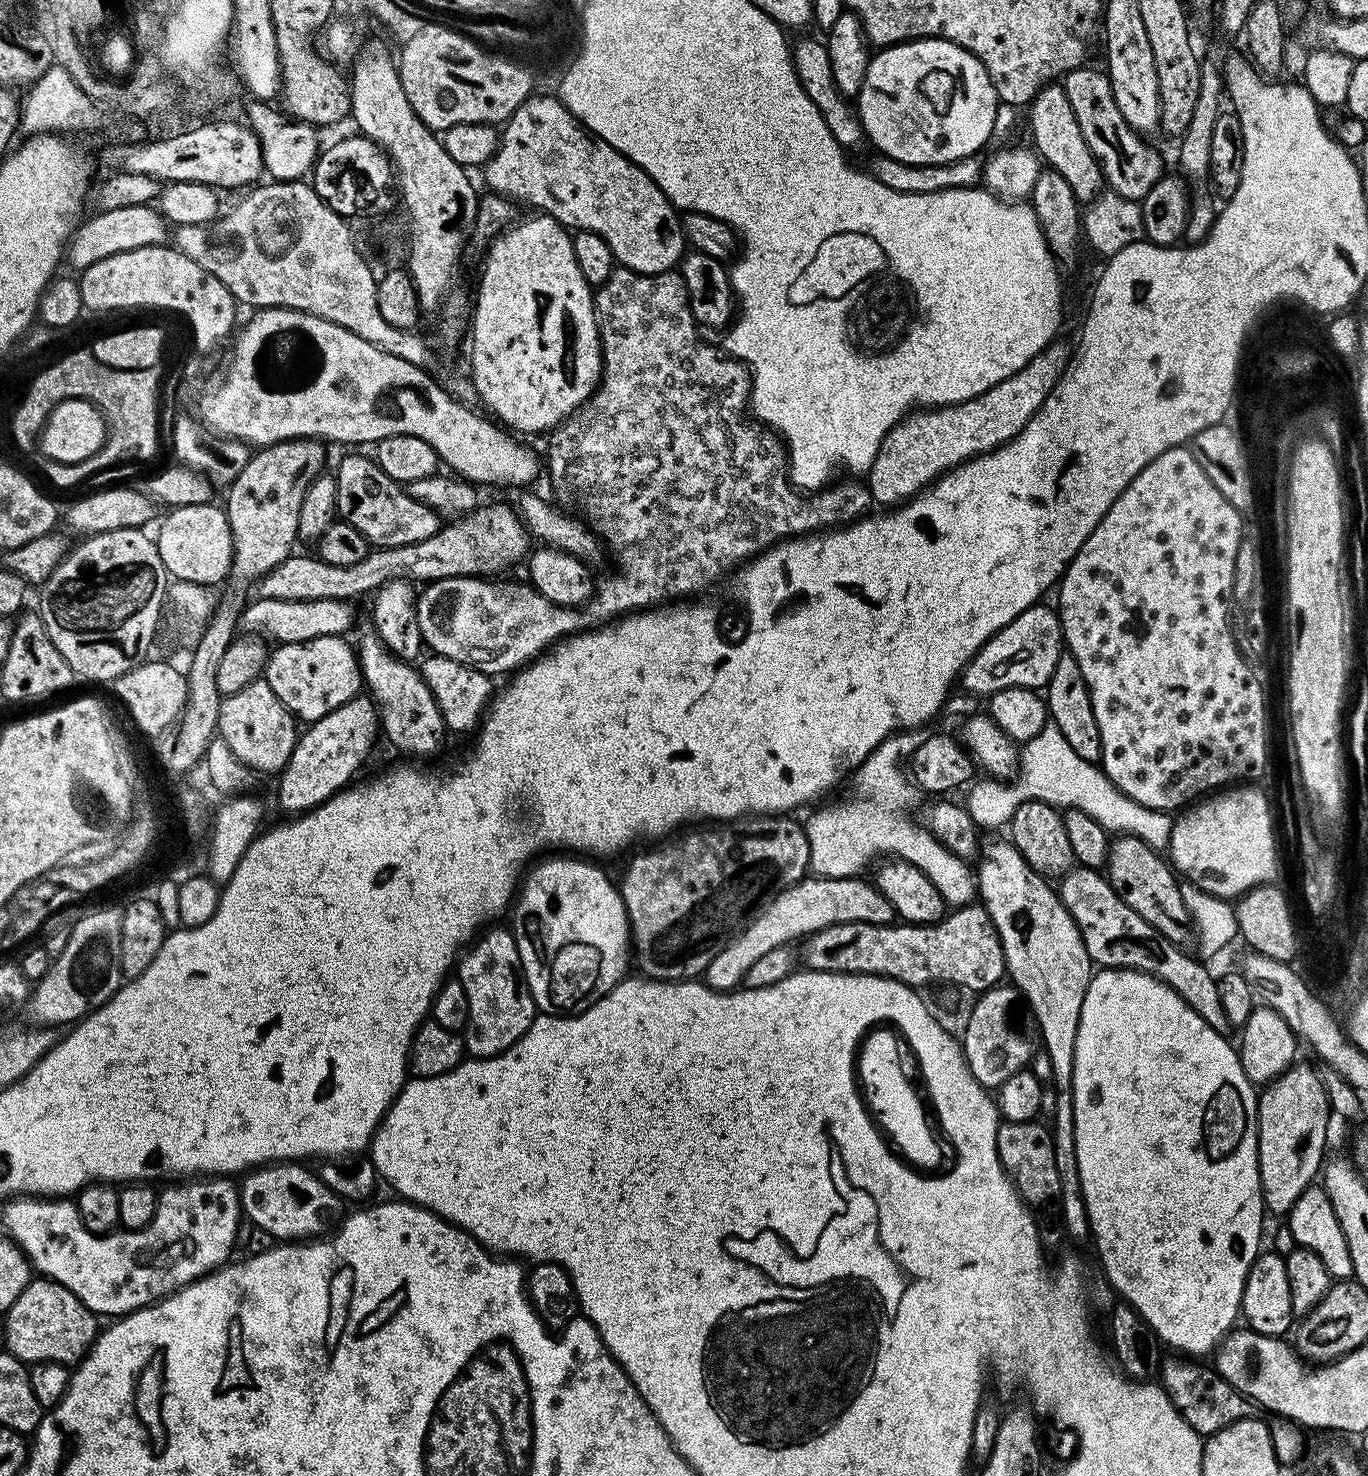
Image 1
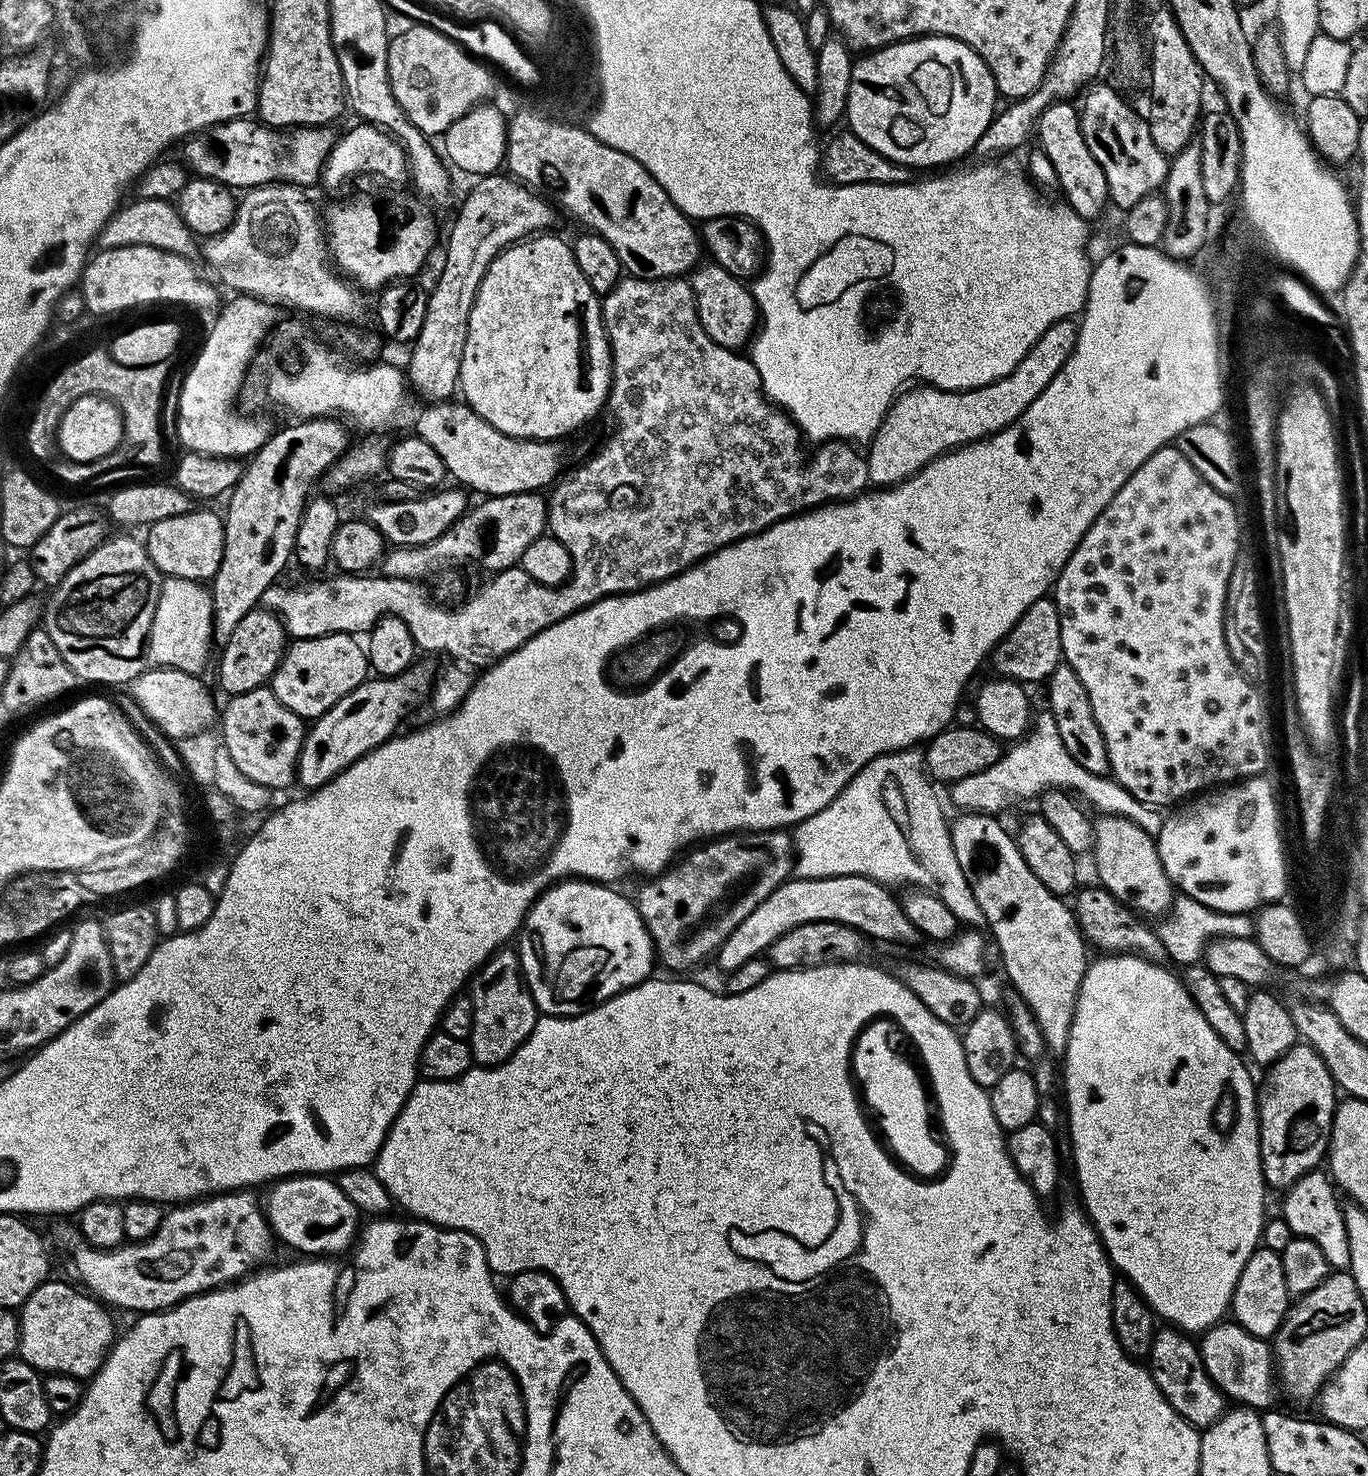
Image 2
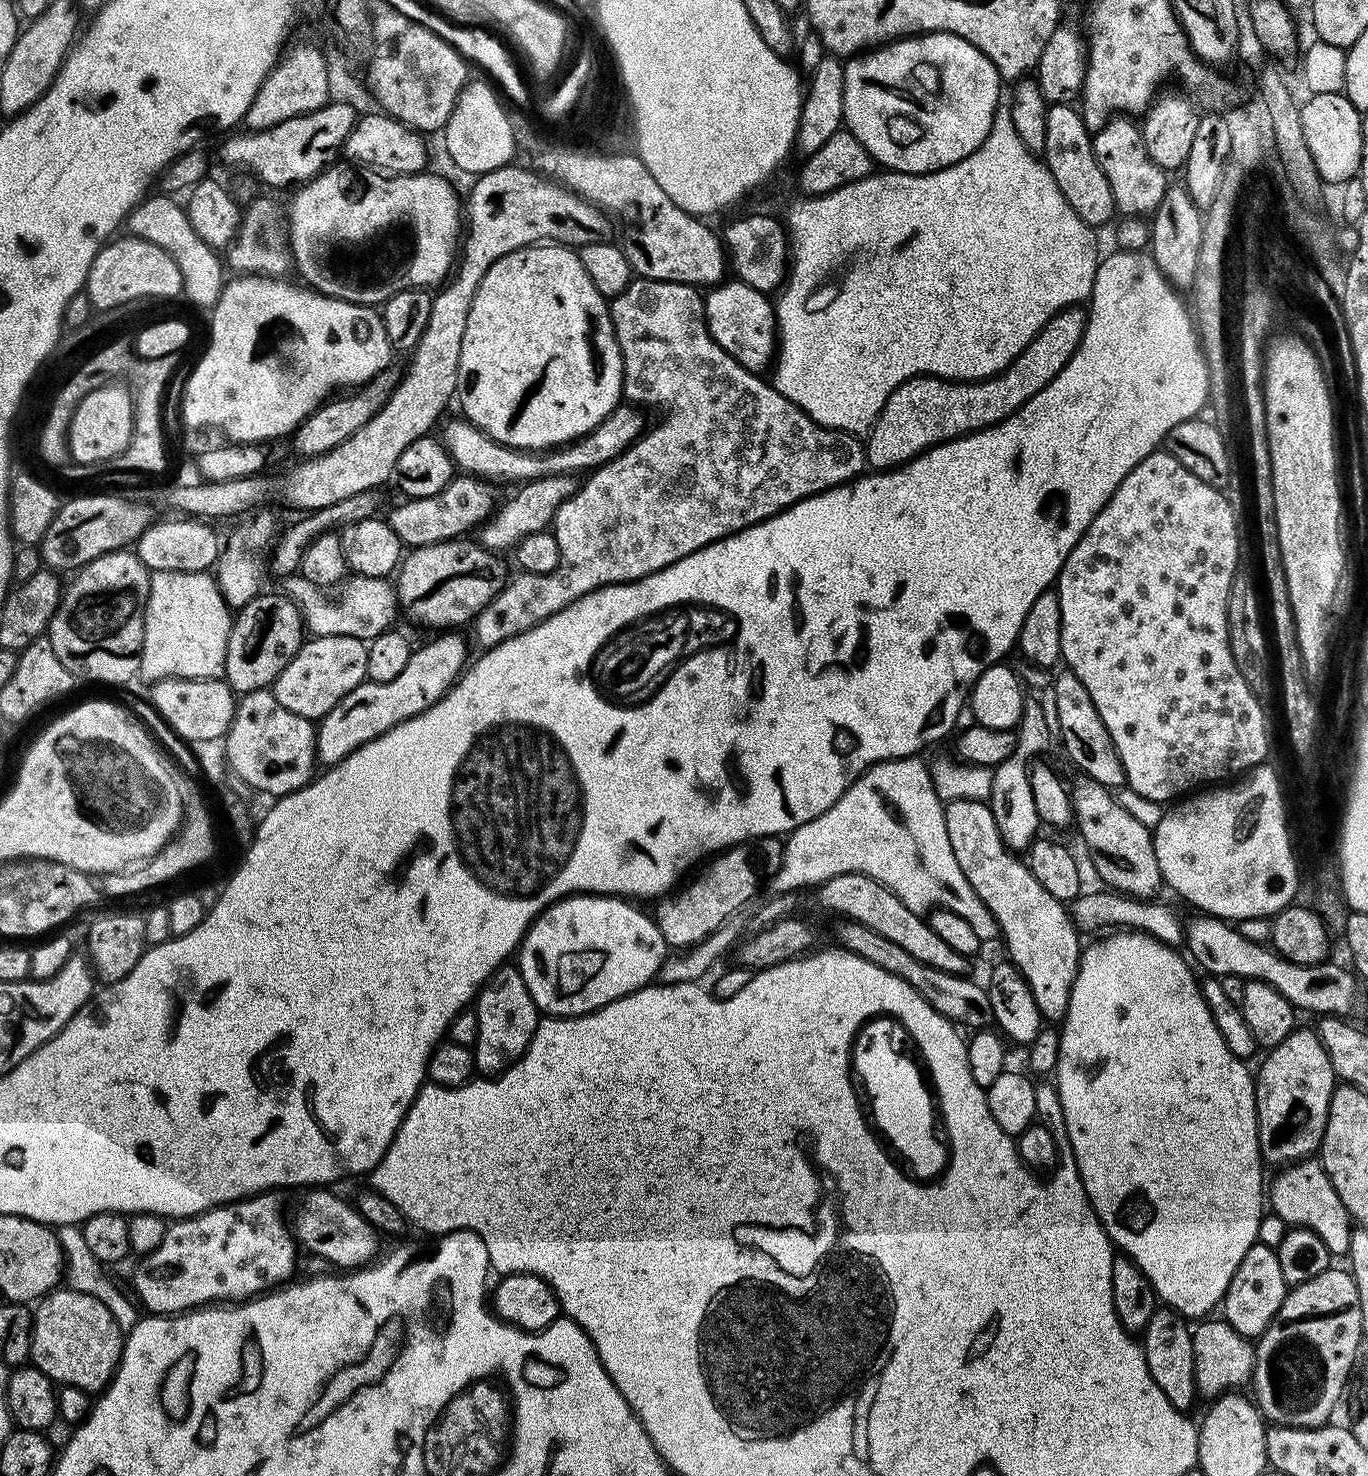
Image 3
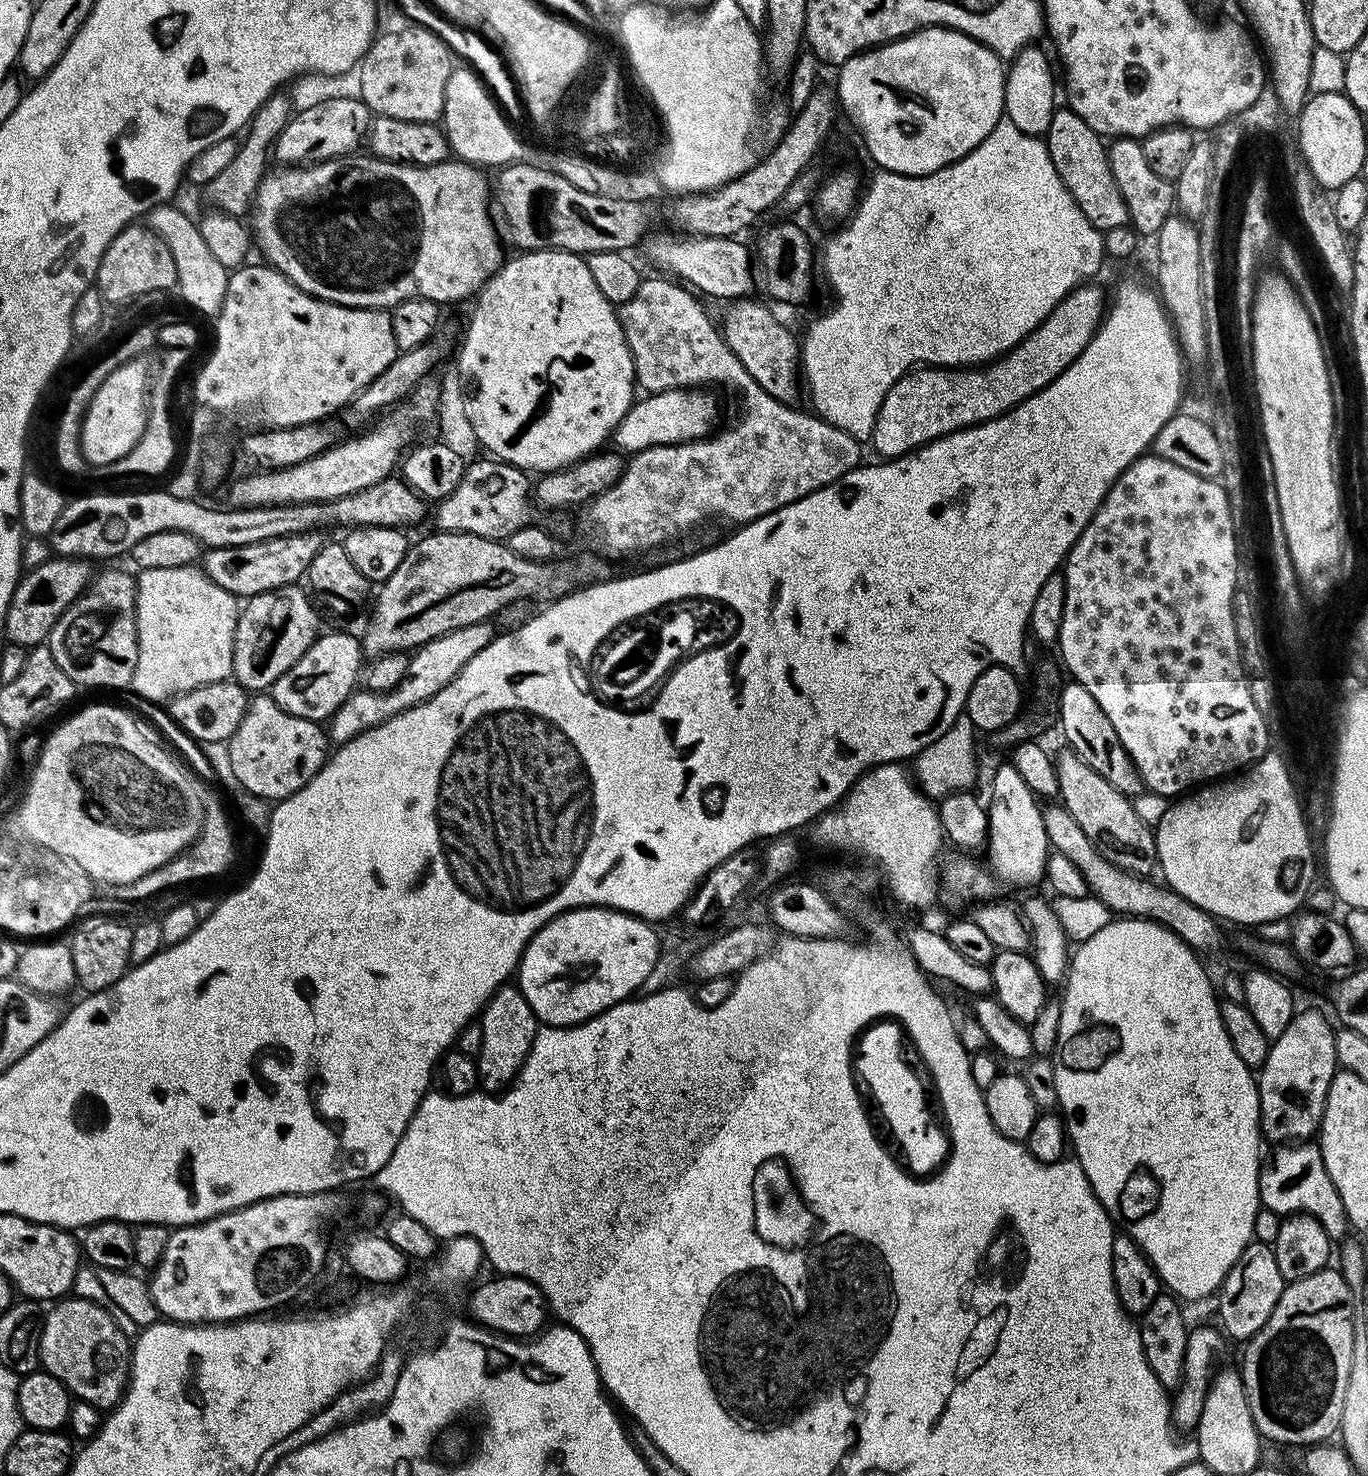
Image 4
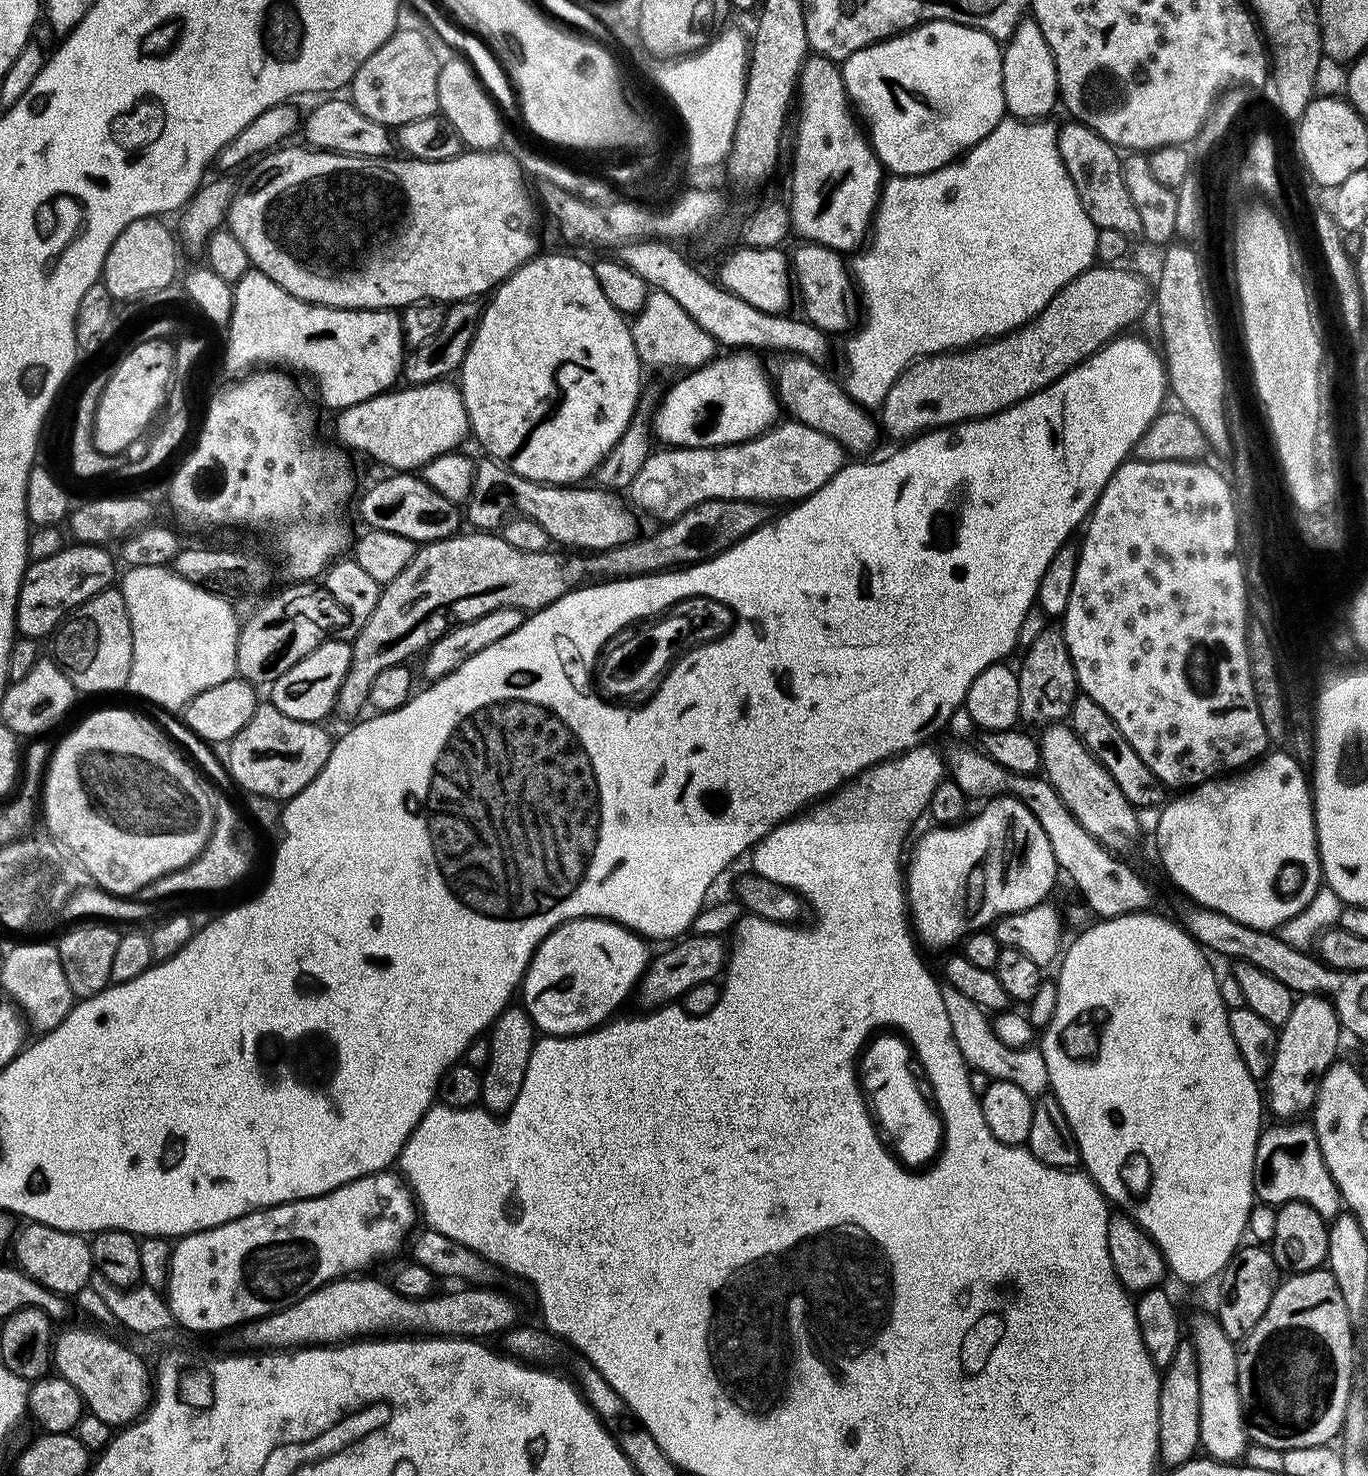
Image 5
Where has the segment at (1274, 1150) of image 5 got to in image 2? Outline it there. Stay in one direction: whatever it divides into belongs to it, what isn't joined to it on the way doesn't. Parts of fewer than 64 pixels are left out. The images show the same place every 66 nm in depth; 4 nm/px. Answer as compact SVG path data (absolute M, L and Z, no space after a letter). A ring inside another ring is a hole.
M1324 1170L1307 1172L1305 1176L1298 1178L1298 1182L1291 1184L1283 1196L1282 1217L1292 1231L1293 1237L1301 1236L1314 1242L1314 1246L1318 1246L1318 1250L1322 1250L1322 1258L1326 1258L1329 1269L1347 1269L1350 1262L1350 1242L1346 1242L1344 1208L1342 1203L1340 1204L1341 1197L1338 1195L1338 1189L1330 1179L1329 1173Z

